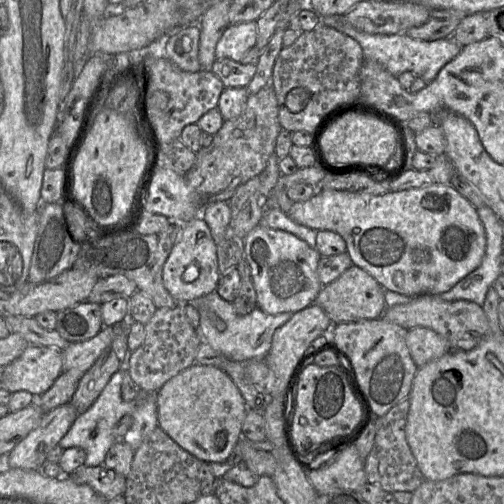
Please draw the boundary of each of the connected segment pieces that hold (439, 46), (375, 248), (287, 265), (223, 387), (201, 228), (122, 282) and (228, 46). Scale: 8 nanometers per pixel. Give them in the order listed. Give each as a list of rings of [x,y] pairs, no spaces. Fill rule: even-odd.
[[[320,16],[321,24],[355,39],[361,46],[366,60],[373,60],[382,65],[394,77],[404,72],[412,72],[426,84],[431,83],[440,70],[452,61],[461,51],[462,46],[452,38],[436,41],[423,41],[410,38],[406,33],[394,35],[368,34],[357,30],[349,24],[344,16]]]
[[[432,184],[421,188],[411,188],[397,192],[388,192],[381,195],[357,193],[344,190],[323,190],[307,201],[294,202],[287,214],[294,222],[311,228],[315,231],[332,231],[338,233],[346,242],[347,253],[354,266],[357,266],[372,277],[385,289],[409,297],[423,294],[440,295],[452,289],[460,280],[478,268],[486,251],[485,228],[478,216],[477,209],[451,185]]]
[[[257,225],[245,237],[244,258],[251,268],[257,307],[270,315],[296,313],[312,305],[322,289],[318,276],[321,254],[294,234]]]
[[[195,363],[169,379],[156,393],[159,427],[181,448],[207,463],[224,463],[241,438],[246,403],[219,368]]]
[[[197,216],[182,224],[178,240],[164,263],[162,282],[177,302],[189,302],[216,291],[221,274],[218,270],[217,245],[206,222]]]
[[[112,275],[99,278],[86,301],[103,304],[117,298],[130,298],[136,291],[134,281],[124,275]]]
[[[256,20],[229,25],[216,45],[215,58],[240,62],[245,53],[256,46],[256,40]]]

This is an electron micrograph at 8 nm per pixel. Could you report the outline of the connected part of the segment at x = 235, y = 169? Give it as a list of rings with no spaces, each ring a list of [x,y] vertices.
[[[270,81],[257,94],[249,96],[246,107],[240,116],[224,122],[221,129],[214,134],[211,145],[202,147],[196,152],[196,161],[185,173],[185,178],[197,195],[199,204],[208,205],[212,202],[228,201],[240,186],[264,170],[269,157],[275,153],[277,137],[282,130],[278,115],[278,102]]]

